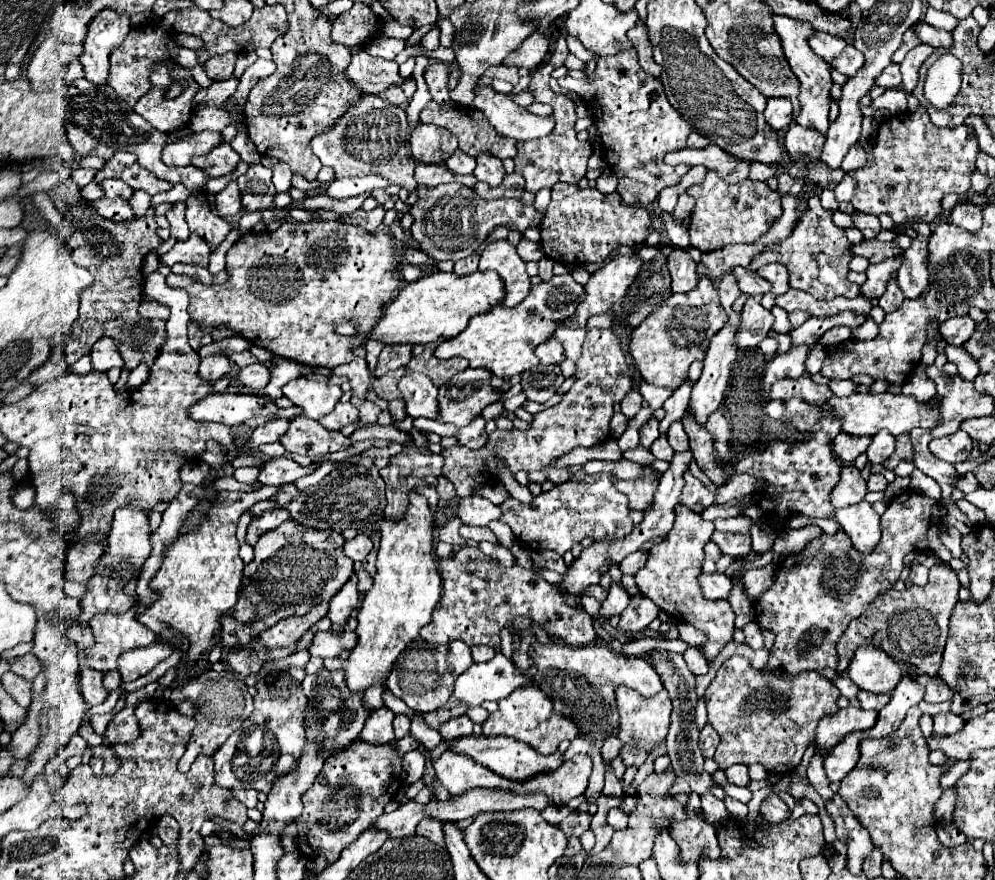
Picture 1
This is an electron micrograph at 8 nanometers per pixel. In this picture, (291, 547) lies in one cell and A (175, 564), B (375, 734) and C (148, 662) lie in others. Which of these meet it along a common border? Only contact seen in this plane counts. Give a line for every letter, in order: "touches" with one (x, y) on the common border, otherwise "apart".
A: touches (221, 624)
B: apart
C: apart

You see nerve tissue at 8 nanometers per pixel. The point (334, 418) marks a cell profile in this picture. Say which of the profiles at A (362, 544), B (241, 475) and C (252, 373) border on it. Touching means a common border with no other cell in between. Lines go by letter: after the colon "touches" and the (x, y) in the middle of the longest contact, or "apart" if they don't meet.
A: apart
B: apart
C: apart

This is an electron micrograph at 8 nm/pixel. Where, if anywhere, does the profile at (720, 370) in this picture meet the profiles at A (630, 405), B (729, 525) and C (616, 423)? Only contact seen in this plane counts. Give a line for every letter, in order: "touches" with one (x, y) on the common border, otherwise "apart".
A: apart
B: apart
C: apart

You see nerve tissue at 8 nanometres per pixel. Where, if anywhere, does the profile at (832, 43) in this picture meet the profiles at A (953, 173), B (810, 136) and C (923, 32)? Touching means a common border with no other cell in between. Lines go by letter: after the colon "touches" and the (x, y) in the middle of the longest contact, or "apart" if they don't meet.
A: apart
B: apart
C: apart

